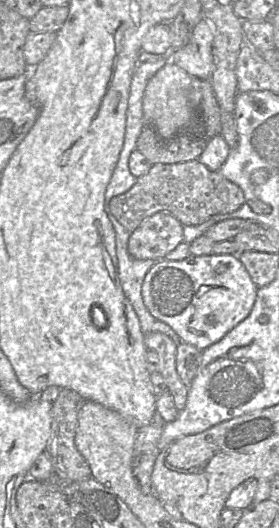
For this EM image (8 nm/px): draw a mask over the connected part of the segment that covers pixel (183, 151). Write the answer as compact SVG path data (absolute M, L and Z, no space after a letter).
M195 79L193 87L201 92L201 101L197 107L192 123L179 135L164 139L160 137L153 128L145 126L137 140L136 149L138 149L151 164L173 164L197 160L204 152L208 142L222 131L220 107L214 93L210 79Z

